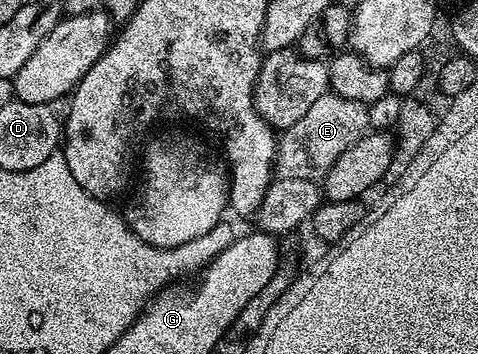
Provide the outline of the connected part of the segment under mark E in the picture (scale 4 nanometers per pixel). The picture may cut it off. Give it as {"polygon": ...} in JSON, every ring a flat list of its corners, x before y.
{"polygon":[[333,93,321,95,287,130,282,131,277,142,277,170,280,175,288,178,311,178,311,170,323,172,333,168,337,156,341,152,349,152,368,133,371,121,367,115,367,107,357,100,345,100,345,96,337,96]]}

